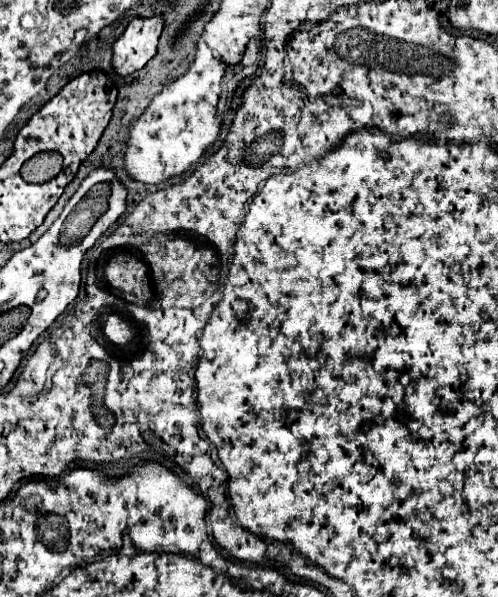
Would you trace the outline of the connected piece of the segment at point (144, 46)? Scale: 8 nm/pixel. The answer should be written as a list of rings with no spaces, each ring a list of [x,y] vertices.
[[[158,16],[134,18],[124,30],[124,34],[112,46],[114,70],[120,76],[128,76],[144,68],[146,62],[156,54],[162,28],[164,28],[164,20]]]

